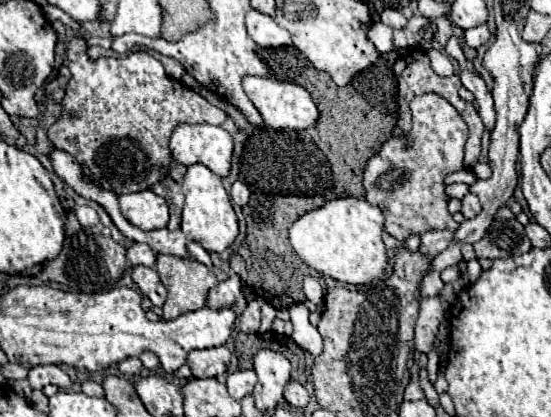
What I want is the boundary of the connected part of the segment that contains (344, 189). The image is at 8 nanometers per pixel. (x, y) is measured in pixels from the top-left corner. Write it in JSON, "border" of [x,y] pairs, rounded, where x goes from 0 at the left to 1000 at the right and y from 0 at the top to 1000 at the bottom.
{"border":[[[515,113],[515,118],[472,118],[479,146],[490,156],[497,170],[497,185],[508,194],[526,194],[541,199],[552,213],[563,218],[570,233],[577,261],[581,261],[581,285],[574,305],[555,309],[555,314],[497,314],[486,305],[468,305],[454,324],[454,333],[443,348],[439,367],[439,400],[436,400],[436,424],[443,429],[446,444],[454,444],[454,458],[468,463],[486,463],[486,468],[548,468],[548,472],[566,472],[577,463],[584,477],[613,477],[613,472],[661,472],[661,444],[657,444],[657,410],[664,400],[664,386],[686,367],[697,338],[711,329],[711,314],[722,290],[722,242],[719,242],[719,199],[711,165],[701,146],[690,146],[682,156],[672,156],[657,175],[650,175],[632,204],[613,209],[599,189],[592,170],[577,170],[566,161],[566,151],[534,113]]]}

